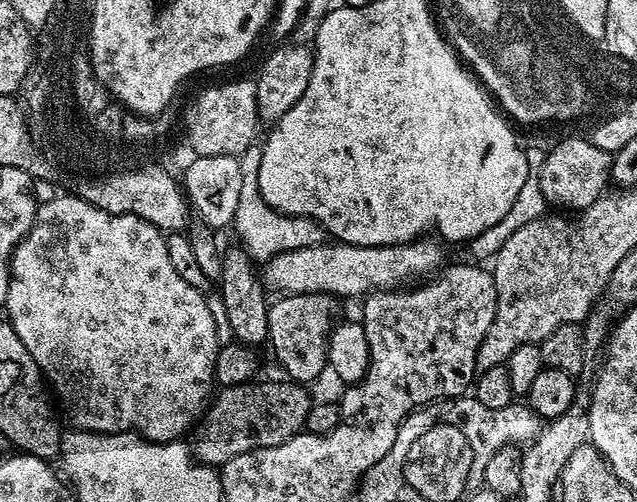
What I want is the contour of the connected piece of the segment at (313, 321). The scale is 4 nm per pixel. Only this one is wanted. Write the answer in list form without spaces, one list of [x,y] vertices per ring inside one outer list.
[[[286,294],[268,307],[268,342],[285,370],[297,384],[309,384],[328,366],[328,336],[332,333],[331,294]]]

